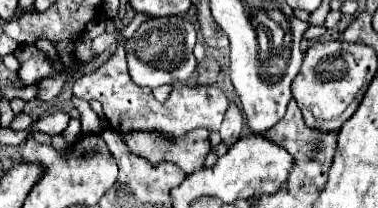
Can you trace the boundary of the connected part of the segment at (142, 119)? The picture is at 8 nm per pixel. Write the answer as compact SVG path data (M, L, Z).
M118 44L116 54L102 64L98 70L76 78L74 96L82 100L98 100L104 108L108 124L116 132L130 132L130 130L158 130L168 136L184 136L194 128L218 130L222 124L224 112L228 108L228 98L218 86L174 86L168 100L162 104L152 96L152 90L140 88L132 82L126 66L126 56L122 44Z

